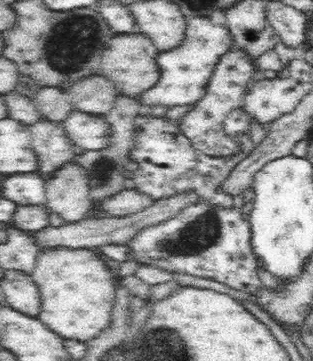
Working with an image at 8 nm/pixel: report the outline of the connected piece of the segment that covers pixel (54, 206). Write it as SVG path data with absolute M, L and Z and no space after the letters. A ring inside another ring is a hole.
M66 164L52 180L45 182L45 192L45 209L59 215L66 223L76 224L90 217L90 186L82 167Z

